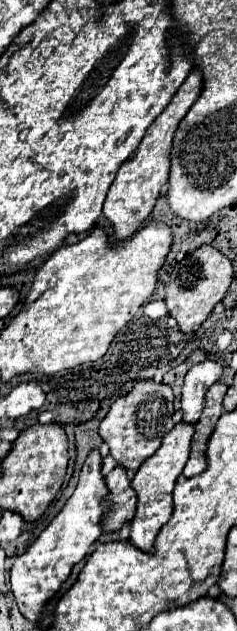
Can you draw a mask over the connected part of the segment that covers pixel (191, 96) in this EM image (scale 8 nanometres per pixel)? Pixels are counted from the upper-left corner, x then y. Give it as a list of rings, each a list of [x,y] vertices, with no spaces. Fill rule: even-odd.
[[[193,69],[189,73],[189,77],[185,79],[185,83],[179,87],[177,95],[173,95],[173,99],[169,101],[169,105],[165,107],[165,111],[149,125],[143,141],[139,143],[137,151],[129,157],[129,163],[123,163],[103,205],[103,215],[113,223],[115,227],[115,237],[117,239],[127,239],[131,237],[141,223],[149,217],[149,213],[155,207],[155,201],[161,193],[161,187],[167,183],[169,179],[169,167],[171,167],[171,147],[173,147],[173,137],[175,131],[181,123],[181,119],[185,117],[185,113],[191,109],[191,105],[199,99],[203,91],[203,77],[201,71]]]

